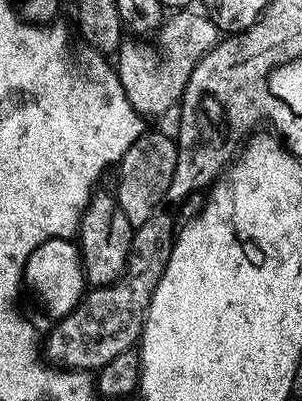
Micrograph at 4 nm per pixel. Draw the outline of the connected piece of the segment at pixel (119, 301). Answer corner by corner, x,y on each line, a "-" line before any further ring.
158,209
149,220
134,230
129,266
125,272
108,287
93,287
81,296
75,310
52,324
53,332
49,340
43,343
48,362
61,369
93,373
132,348
141,338
149,302
167,269
174,242
173,219
165,209

